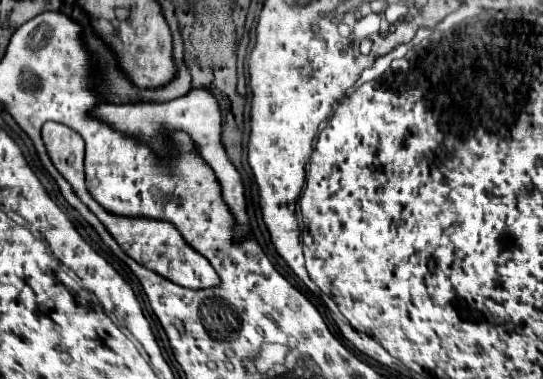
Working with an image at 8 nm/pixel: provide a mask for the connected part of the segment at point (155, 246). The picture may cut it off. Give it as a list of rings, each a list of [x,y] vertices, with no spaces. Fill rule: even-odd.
[[[84,203],[84,205],[90,207],[90,211],[100,219],[100,223],[116,239],[116,243],[126,247],[128,257],[132,257],[136,263],[144,265],[146,269],[152,269],[158,275],[162,275],[162,277],[170,279],[172,283],[186,287],[186,289],[212,289],[212,287],[220,285],[220,277],[214,271],[214,267],[202,255],[198,255],[192,247],[186,247],[186,241],[170,223],[154,221],[154,219],[114,217],[114,215],[106,213],[98,203]]]

